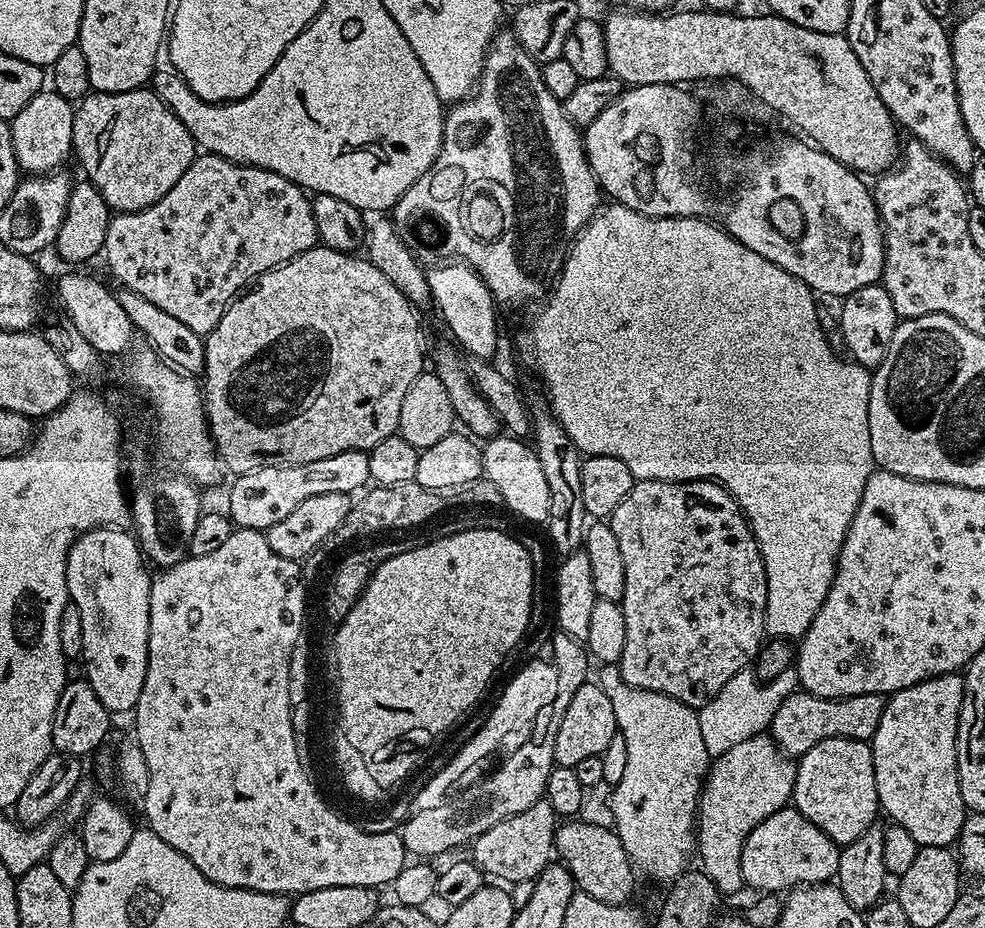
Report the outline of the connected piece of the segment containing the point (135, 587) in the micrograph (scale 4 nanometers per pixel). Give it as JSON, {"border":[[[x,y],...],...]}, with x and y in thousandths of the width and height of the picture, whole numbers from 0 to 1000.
{"border":[[[107,567],[80,574],[67,606],[69,645],[83,662],[84,727],[112,769],[137,764],[148,731],[152,683],[151,609],[137,577],[122,571]]]}

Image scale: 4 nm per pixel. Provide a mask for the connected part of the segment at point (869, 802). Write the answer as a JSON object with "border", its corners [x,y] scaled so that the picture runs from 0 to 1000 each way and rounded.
{"border":[[[839,795],[839,800],[830,800],[830,804],[822,804],[808,823],[808,842],[805,847],[803,865],[830,894],[835,894],[851,911],[867,907],[887,887],[890,887],[891,876],[894,874],[891,860],[891,847],[887,843],[887,817],[882,798],[867,795]]]}

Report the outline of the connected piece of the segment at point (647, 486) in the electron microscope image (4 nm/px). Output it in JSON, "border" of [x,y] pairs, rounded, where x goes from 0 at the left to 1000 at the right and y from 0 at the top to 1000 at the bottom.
{"border":[[[648,517],[643,520],[640,532],[636,532],[636,537],[631,537],[631,541],[627,541],[627,550],[621,552],[619,564],[624,578],[627,580],[627,588],[631,592],[631,602],[636,610],[636,640],[631,648],[634,665],[636,666],[636,696],[631,699],[631,709],[627,717],[631,731],[640,739],[648,739],[652,744],[664,744],[668,748],[676,748],[680,752],[684,752],[688,756],[709,765],[722,750],[727,750],[729,744],[733,744],[733,739],[737,739],[737,735],[741,735],[741,731],[745,731],[745,726],[756,723],[766,712],[768,706],[772,704],[773,694],[778,690],[776,680],[776,663],[778,662],[778,649],[780,648],[778,610],[774,606],[774,597],[770,593],[770,584],[759,566],[759,559],[755,557],[755,551],[751,548],[747,538],[738,530],[734,522],[729,522],[725,517],[697,517],[691,522],[688,519],[676,519],[675,517]]]}

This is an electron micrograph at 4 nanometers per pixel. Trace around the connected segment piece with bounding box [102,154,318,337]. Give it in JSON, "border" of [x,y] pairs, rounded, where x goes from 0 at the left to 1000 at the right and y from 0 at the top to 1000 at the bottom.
{"border":[[[203,166],[185,188],[185,192],[181,192],[181,196],[177,196],[177,200],[173,200],[171,208],[160,218],[156,218],[150,224],[145,224],[142,228],[123,228],[111,236],[104,280],[110,283],[110,289],[114,292],[115,300],[122,305],[120,307],[123,311],[130,311],[136,317],[143,318],[161,333],[169,335],[174,342],[181,343],[182,347],[193,352],[203,363],[208,363],[217,356],[217,351],[221,351],[226,335],[229,334],[230,327],[236,322],[242,306],[249,306],[249,304],[260,301],[261,297],[265,297],[275,289],[281,289],[284,284],[298,279],[303,274],[322,266],[322,263],[319,226],[314,208],[310,204],[269,181],[259,181],[253,177],[239,177],[236,172],[224,168]]]}

